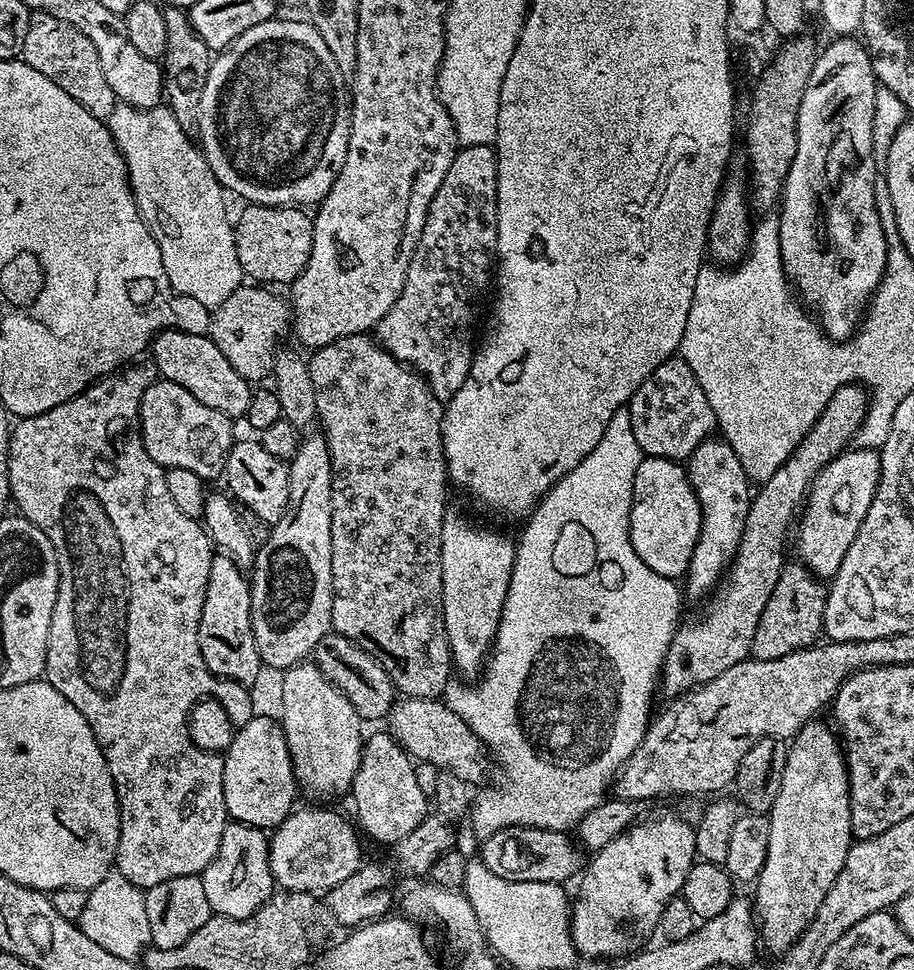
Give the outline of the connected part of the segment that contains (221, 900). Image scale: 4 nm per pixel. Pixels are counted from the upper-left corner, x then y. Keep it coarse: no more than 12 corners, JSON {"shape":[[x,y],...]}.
{"shape":[[225,826],[202,873],[215,915],[241,920],[274,891],[269,833]]}

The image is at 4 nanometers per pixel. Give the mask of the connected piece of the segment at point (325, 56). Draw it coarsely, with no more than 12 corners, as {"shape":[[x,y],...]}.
{"shape":[[307,19],[213,59],[199,147],[241,201],[319,205],[350,88]]}

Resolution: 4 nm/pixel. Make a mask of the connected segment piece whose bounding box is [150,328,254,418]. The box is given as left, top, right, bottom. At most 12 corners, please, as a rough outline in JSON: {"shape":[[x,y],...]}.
{"shape":[[160,332],[151,363],[165,380],[233,418],[253,385],[211,335]]}

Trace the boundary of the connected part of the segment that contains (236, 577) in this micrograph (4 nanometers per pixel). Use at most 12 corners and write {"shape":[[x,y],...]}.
{"shape":[[213,555],[198,646],[214,675],[252,686],[262,671],[252,585]]}

